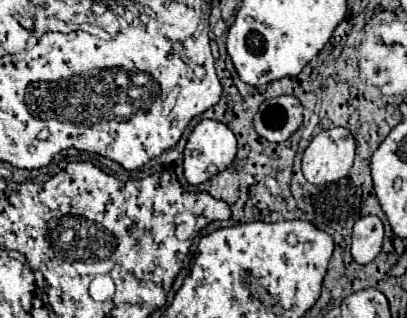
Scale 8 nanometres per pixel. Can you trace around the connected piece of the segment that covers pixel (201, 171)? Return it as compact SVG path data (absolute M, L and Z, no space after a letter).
M202 120L188 136L184 150L184 176L198 186L226 170L236 156L234 132L218 120Z

